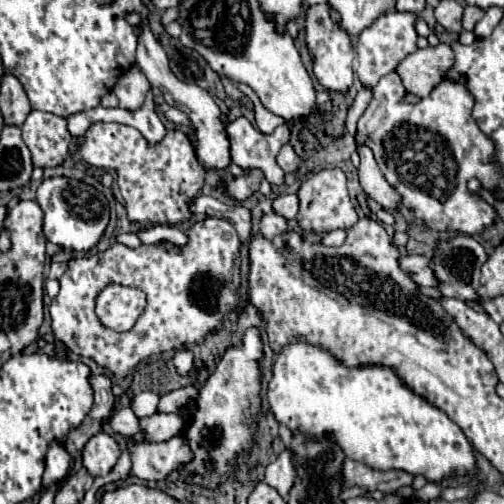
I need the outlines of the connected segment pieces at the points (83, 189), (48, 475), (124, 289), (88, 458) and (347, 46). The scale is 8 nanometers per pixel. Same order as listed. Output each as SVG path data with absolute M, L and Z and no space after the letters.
M47 178L37 190L37 202L45 212L43 232L49 242L61 246L63 250L89 252L103 238L109 224L109 204L107 198L93 186L71 180L71 178Z
M53 440L46 455L46 465L42 477L42 486L51 488L55 482L64 478L70 467L70 456L67 451Z
M107 284L95 300L95 314L105 328L127 332L145 312L145 304L147 300L143 290L135 286Z
M99 432L83 448L83 466L89 470L91 476L105 476L115 466L119 454L121 448L113 440L113 436Z
M325 4L311 6L307 12L307 48L313 56L313 72L317 80L327 88L327 90L337 90L337 92L347 92L353 84L353 48L349 42L349 36L329 18L329 8Z

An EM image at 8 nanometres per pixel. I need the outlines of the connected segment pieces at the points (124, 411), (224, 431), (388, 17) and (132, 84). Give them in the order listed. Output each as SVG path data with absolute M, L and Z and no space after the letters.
M121 408L111 416L111 428L115 434L131 438L139 432L139 418L133 414L131 408Z
M249 328L241 340L241 346L227 348L215 372L203 386L199 386L197 404L185 416L183 426L183 436L187 438L195 456L189 464L181 466L179 470L179 478L185 484L203 484L207 488L215 488L221 482L221 478L225 478L225 474L233 470L233 458L243 450L251 448L255 432L255 422L251 422L251 416L257 416L261 406L261 356L263 352L259 332L257 328Z
M387 12L383 16L379 16L369 28L365 28L359 34L357 76L365 86L375 86L379 82L379 78L393 72L407 54L417 50L417 38L419 38L417 30L415 30L417 20L419 20L419 16L411 14L411 12Z
M139 66L129 68L117 80L117 86L113 88L113 92L119 98L119 106L127 108L127 110L141 108L141 104L145 102L145 96L147 96L149 90L151 90L151 84L149 84L145 72Z

